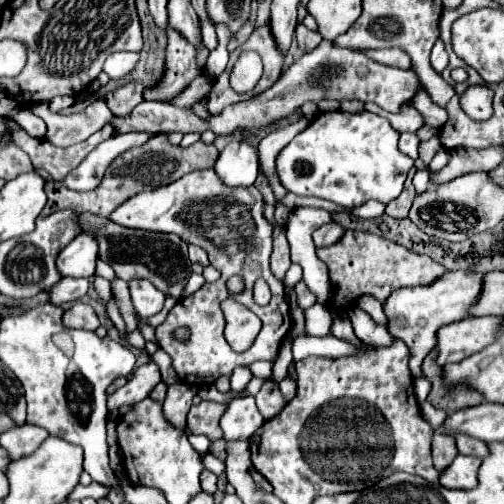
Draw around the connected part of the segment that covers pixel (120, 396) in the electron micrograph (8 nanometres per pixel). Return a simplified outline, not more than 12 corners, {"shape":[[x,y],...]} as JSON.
{"shape":[[149,360],[135,368],[107,406],[121,408],[149,396],[161,382],[159,366]]}

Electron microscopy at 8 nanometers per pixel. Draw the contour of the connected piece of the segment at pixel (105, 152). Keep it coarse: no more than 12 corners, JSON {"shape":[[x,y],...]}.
{"shape":[[115,134],[101,142],[67,178],[71,190],[97,186],[121,152],[155,134]]}

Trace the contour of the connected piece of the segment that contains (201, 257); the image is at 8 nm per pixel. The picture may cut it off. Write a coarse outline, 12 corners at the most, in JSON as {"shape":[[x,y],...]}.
{"shape":[[189,244],[189,258],[201,266],[209,264],[207,252]]}

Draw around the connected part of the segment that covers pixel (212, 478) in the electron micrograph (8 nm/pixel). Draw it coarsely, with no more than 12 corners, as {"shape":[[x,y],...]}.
{"shape":[[209,470],[201,472],[201,488],[217,492],[217,476]]}

